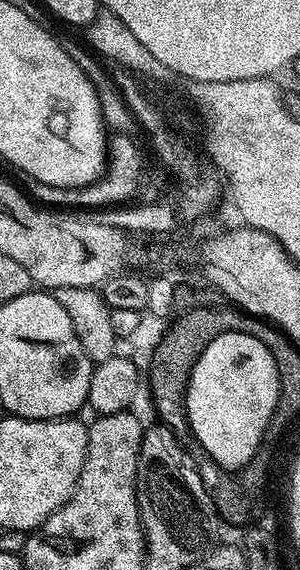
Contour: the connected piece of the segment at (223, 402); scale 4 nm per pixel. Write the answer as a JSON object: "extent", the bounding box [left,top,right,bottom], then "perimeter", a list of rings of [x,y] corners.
{"extent":[186,332,278,472],"perimeter":[[[240,332],[216,336],[196,360],[186,386],[189,430],[217,466],[227,472],[239,471],[257,452],[277,398],[278,373],[272,352],[260,340]]]}

